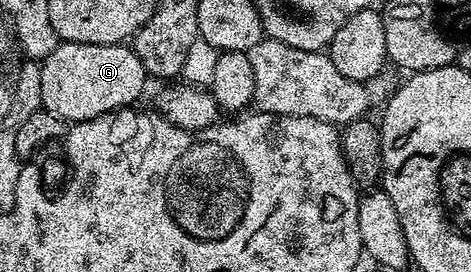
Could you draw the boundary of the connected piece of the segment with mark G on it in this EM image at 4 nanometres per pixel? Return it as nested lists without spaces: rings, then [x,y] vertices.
[[[61,42],[54,54],[40,64],[40,102],[45,112],[52,112],[66,122],[93,120],[107,112],[135,105],[144,92],[146,73],[138,54],[124,44],[70,44]]]

